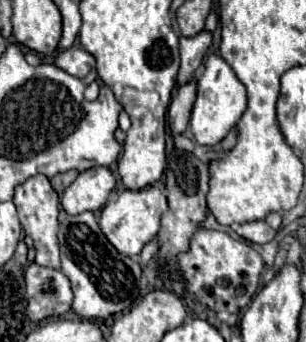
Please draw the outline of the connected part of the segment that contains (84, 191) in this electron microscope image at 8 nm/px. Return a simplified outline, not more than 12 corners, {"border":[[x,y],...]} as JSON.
{"border":[[91,167],[65,189],[69,215],[99,211],[115,187],[109,167]]}

